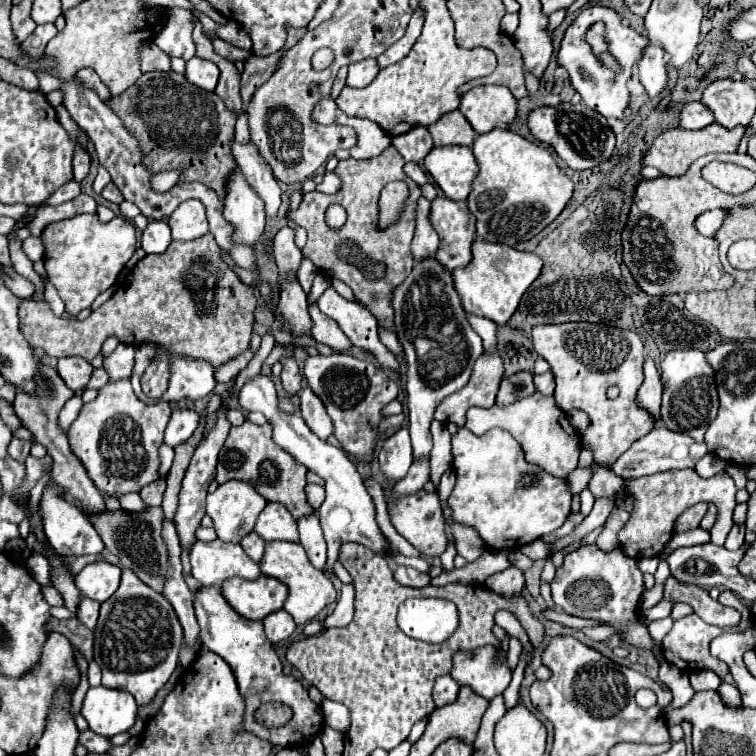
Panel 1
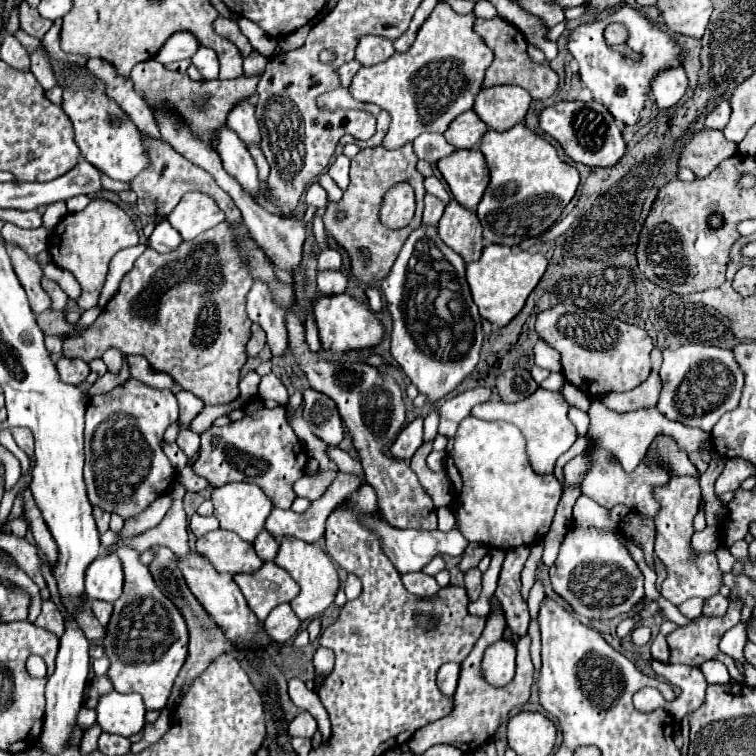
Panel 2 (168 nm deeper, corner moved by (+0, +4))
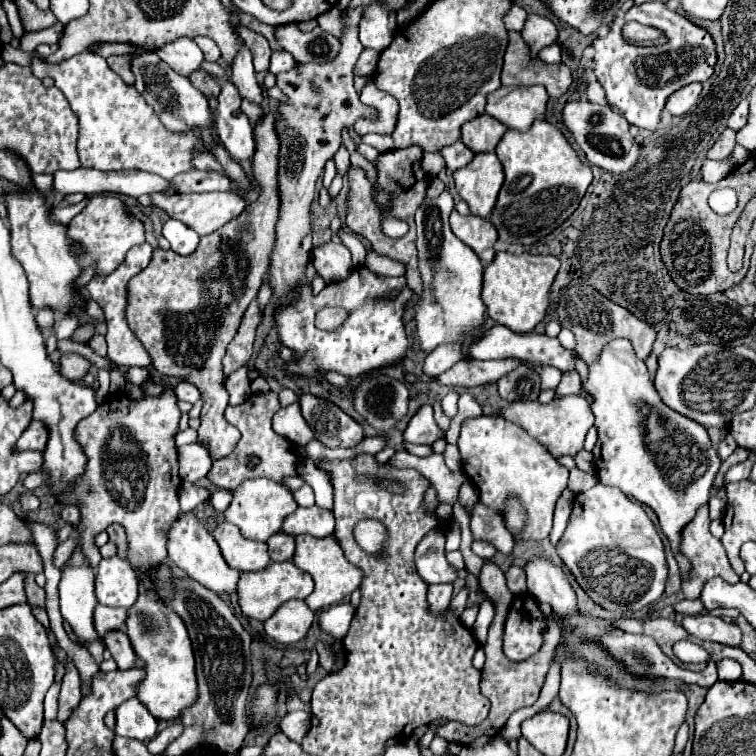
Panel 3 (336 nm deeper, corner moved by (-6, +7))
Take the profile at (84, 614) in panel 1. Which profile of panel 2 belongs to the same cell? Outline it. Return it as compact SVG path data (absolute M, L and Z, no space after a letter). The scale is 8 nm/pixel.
M91 601L91 607L93 607L93 613L97 617L97 621L101 625L107 625L109 617L111 617L111 611L113 611L113 605L111 603L97 603L97 601Z

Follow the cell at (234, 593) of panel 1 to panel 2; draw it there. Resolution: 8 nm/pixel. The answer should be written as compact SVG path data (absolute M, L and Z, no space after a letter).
M265 561L255 573L237 573L235 583L259 621L265 621L273 607L289 603L299 593L299 585L291 575L273 561Z

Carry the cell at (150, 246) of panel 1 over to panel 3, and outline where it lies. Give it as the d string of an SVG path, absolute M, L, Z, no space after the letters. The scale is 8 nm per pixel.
M167 220L163 226L163 236L171 242L171 250L175 250L177 254L191 254L195 252L201 236L187 228L183 222L179 220Z

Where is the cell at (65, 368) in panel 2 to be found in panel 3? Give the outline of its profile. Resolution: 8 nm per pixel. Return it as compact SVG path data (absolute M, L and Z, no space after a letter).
M61 354L59 358L59 372L71 382L79 382L87 374L89 366L91 362L79 354Z

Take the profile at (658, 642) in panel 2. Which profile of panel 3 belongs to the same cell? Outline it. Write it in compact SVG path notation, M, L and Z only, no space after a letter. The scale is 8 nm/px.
M711 614L687 616L687 618L683 618L681 624L695 638L713 640L713 642L721 642L727 646L741 644L741 630L733 622L725 622L717 616L711 616Z

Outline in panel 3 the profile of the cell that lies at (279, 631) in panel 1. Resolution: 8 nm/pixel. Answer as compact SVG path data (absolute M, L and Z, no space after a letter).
M289 600L265 622L265 634L275 642L289 646L305 638L313 620L315 612L307 608L305 600Z

